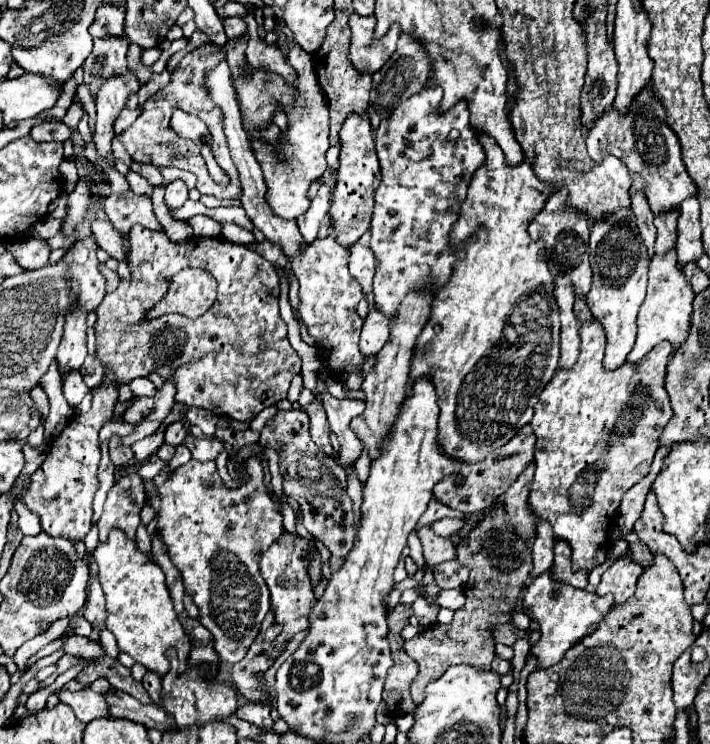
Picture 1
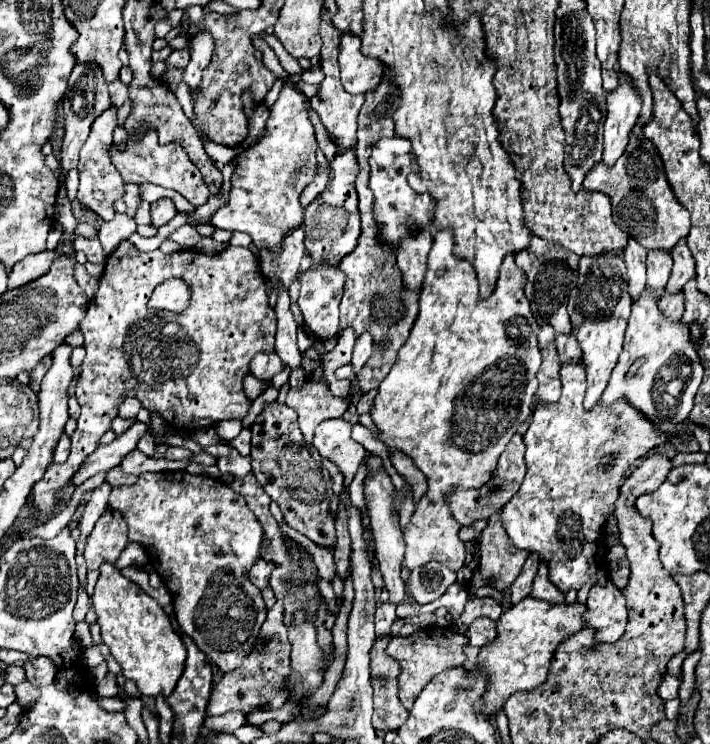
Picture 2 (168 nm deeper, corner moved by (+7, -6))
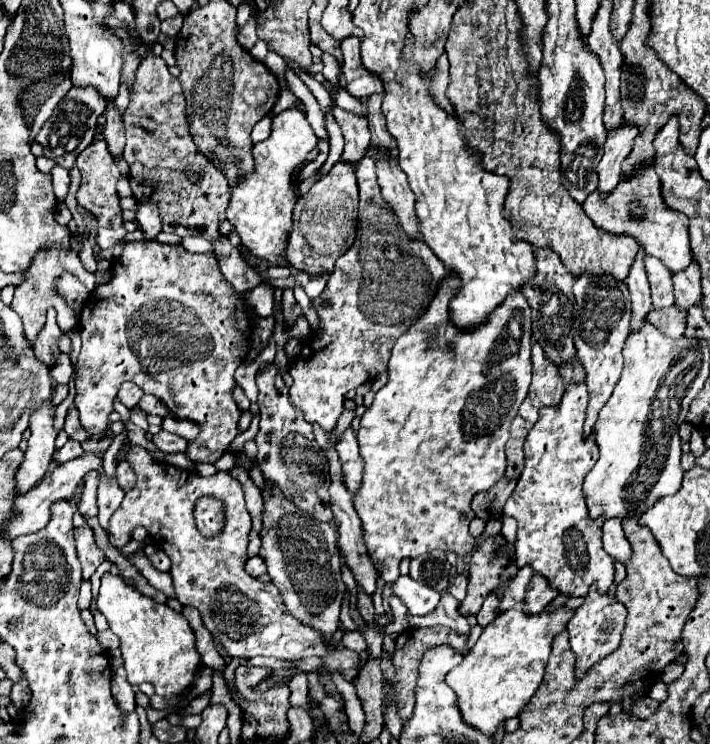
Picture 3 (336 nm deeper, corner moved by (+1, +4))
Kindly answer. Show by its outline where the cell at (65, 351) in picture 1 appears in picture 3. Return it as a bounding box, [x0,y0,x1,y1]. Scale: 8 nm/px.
[16,398,56,494]

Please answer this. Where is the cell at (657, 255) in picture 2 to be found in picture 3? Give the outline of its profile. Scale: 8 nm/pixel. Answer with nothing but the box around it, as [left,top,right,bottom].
[644,256,674,310]

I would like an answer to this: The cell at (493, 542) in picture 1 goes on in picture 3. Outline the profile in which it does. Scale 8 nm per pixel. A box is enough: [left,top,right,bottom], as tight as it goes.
[392,626,466,722]

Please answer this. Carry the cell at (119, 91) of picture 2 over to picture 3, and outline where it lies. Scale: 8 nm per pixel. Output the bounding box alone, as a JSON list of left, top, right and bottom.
[102,102,124,158]

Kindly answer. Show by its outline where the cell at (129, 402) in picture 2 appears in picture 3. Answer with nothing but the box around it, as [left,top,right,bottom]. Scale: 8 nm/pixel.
[118,382,144,408]

